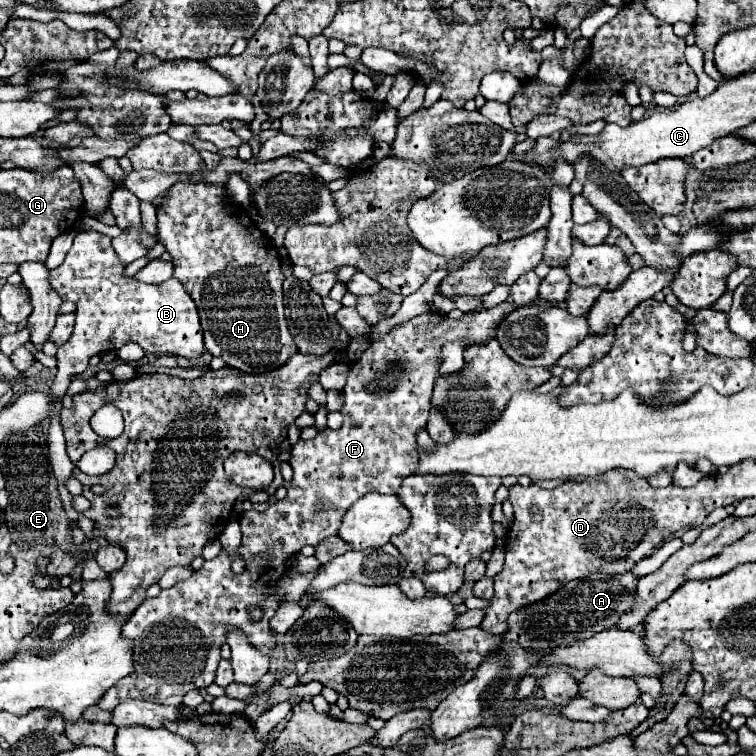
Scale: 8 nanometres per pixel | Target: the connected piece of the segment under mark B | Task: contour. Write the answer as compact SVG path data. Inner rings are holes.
M80 232L74 238L74 244L70 252L66 254L66 260L54 268L48 276L52 290L60 294L62 300L70 300L76 304L76 324L70 340L58 348L58 372L66 376L78 376L84 374L88 368L88 360L96 354L118 350L126 342L136 342L142 346L146 354L170 354L170 356L184 356L184 358L198 358L204 352L204 340L202 340L202 326L198 318L198 308L190 294L182 288L182 284L172 278L170 282L162 284L144 284L140 280L134 280L124 274L124 264L116 258L116 252L112 250L112 242L108 236L102 236L98 232Z

